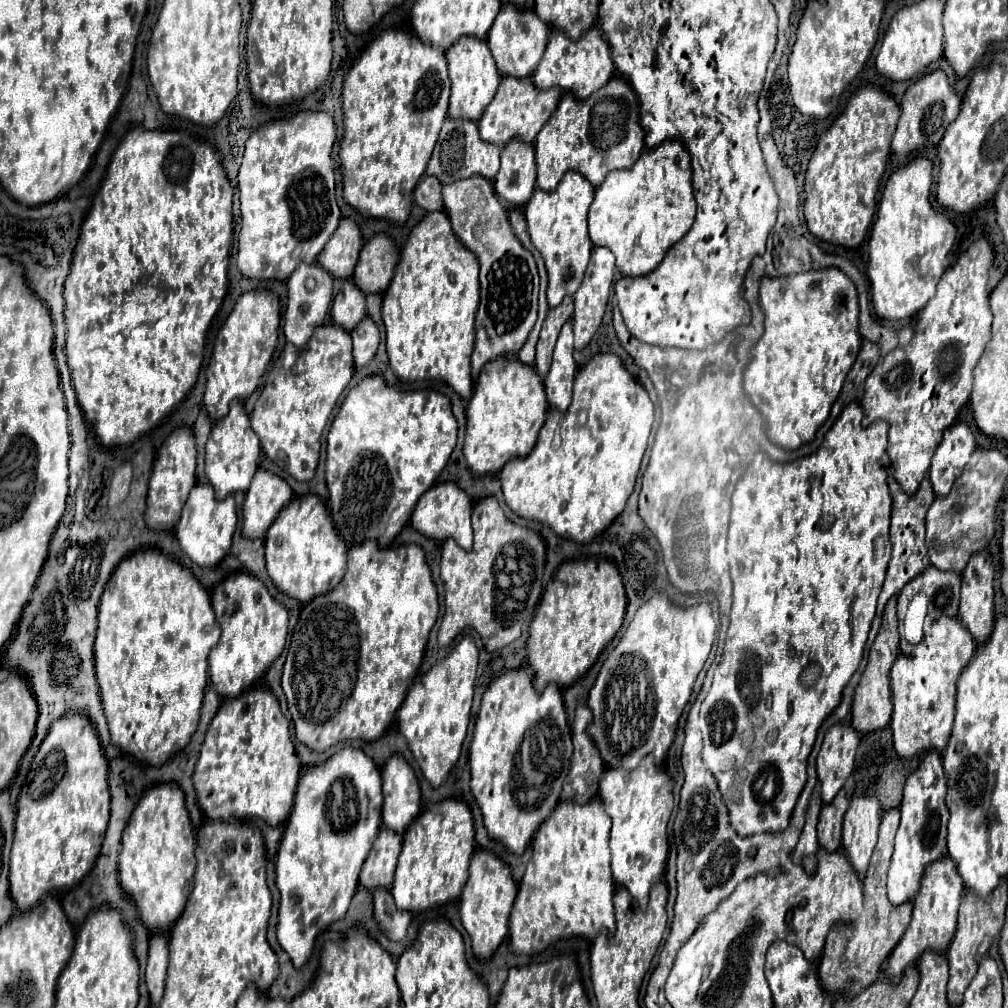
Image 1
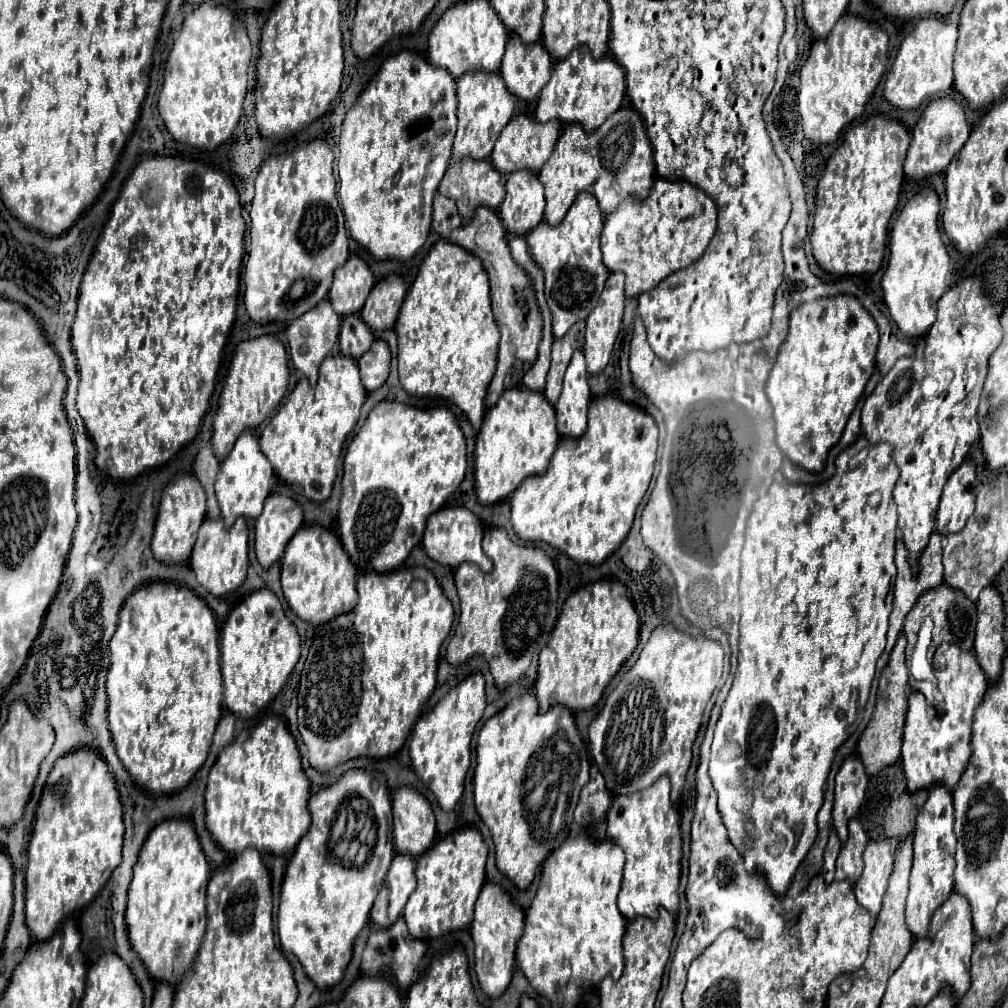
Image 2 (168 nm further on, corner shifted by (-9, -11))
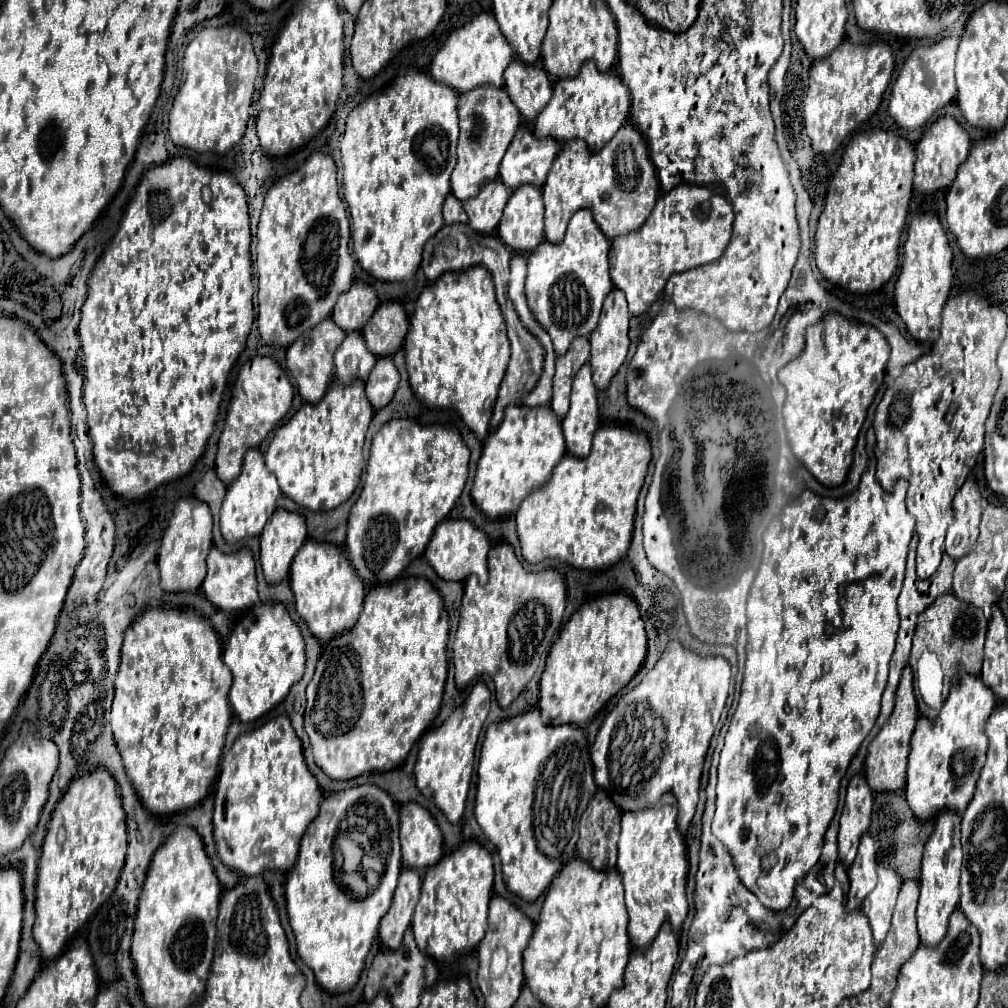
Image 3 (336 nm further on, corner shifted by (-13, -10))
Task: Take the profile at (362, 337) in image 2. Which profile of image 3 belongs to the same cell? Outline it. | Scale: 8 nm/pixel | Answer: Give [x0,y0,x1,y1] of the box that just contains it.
[334,330,376,382]

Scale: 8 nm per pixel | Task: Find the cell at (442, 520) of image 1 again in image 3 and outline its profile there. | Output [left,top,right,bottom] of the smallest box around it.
[424,518,490,584]

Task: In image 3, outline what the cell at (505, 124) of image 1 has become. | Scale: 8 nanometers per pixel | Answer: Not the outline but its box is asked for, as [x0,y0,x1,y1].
[500,126,560,188]

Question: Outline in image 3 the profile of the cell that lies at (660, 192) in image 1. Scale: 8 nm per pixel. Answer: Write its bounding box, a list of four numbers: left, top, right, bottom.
[608,184,734,316]

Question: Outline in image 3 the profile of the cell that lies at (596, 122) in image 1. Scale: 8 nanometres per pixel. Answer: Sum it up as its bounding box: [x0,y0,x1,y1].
[544,124,660,242]

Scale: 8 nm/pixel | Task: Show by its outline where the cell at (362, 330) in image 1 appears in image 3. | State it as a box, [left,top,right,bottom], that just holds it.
[366,356,400,410]

